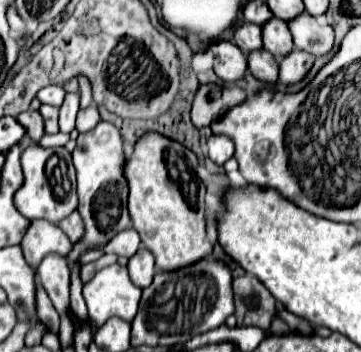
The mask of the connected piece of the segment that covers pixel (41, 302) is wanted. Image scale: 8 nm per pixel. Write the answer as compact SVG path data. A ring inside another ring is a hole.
M38 284L38 292L36 292L36 302L38 302L38 316L40 316L42 324L44 324L50 332L58 334L58 326L60 326L58 312L54 310L54 306L52 306L48 294L44 292L44 288L42 288L40 284Z

